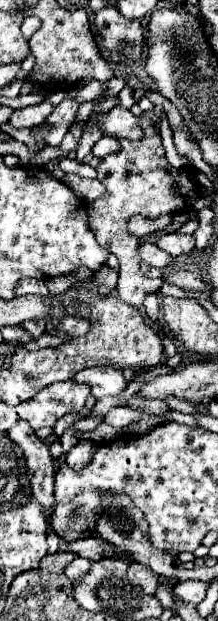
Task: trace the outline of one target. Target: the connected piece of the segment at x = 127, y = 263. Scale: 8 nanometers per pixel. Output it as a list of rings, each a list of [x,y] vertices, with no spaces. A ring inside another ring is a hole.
[[[156,105],[154,111],[146,111],[142,117],[142,129],[144,139],[136,143],[122,143],[122,151],[116,155],[108,155],[100,161],[96,167],[98,181],[106,187],[106,193],[88,203],[88,219],[90,227],[96,233],[96,239],[102,247],[112,251],[120,261],[120,277],[118,277],[118,297],[142,309],[142,301],[148,293],[156,293],[162,287],[162,279],[148,279],[140,271],[140,257],[138,257],[138,237],[134,237],[128,231],[128,221],[132,215],[140,217],[158,217],[162,213],[180,213],[188,211],[196,199],[200,197],[200,187],[190,171],[186,169],[174,169],[168,165],[164,157],[164,147],[158,135],[160,117],[164,111]],[[152,119],[156,119],[158,125],[152,125]]]

